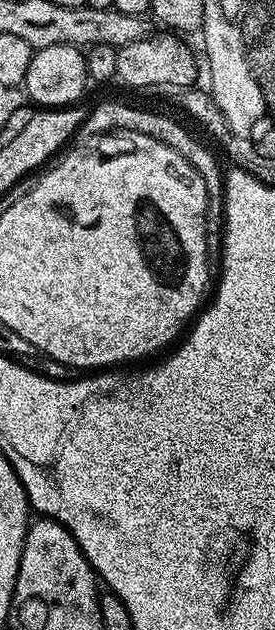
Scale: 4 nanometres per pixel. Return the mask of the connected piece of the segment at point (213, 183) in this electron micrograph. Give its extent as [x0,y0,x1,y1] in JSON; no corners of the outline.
[80,102,225,227]

